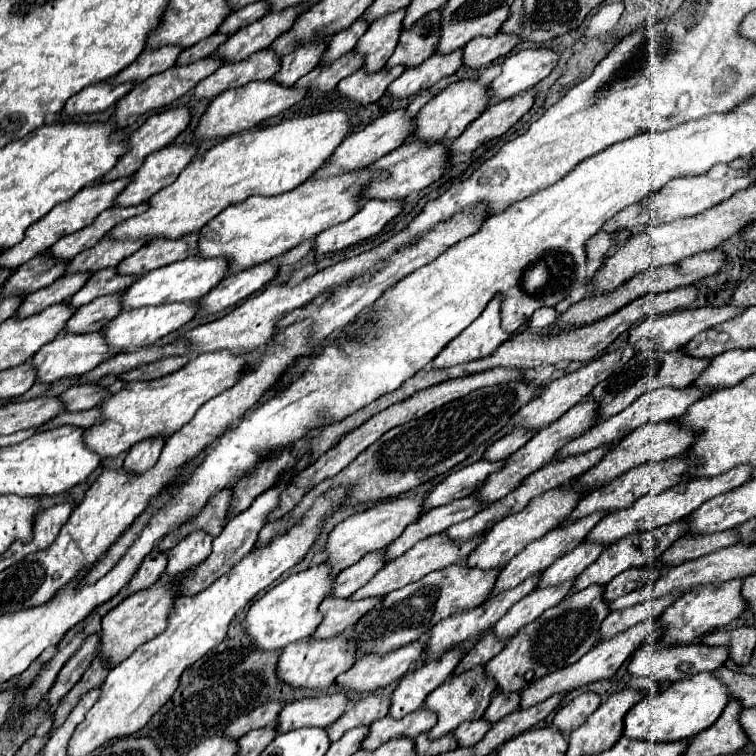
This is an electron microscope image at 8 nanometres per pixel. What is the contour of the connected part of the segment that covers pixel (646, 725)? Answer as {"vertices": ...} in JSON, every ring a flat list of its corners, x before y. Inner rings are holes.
{"vertices":[[700,672,688,680,674,682,666,692,648,696,646,700,632,706,624,716,622,736,630,740,648,740,648,742,688,740,708,730,722,714,726,702,728,702,728,690,724,688,724,684,716,680,710,672]]}

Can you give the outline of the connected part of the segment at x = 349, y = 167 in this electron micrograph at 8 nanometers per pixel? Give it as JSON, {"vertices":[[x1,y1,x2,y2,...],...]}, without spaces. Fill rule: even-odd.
{"vertices":[[396,110,396,112,388,112,384,116,380,116,378,120,370,122,364,130,356,132,356,134,350,134,336,150,334,154,328,158,328,162,318,168,318,172,314,172,312,178,332,178,336,174,344,174,344,172,352,172,352,170,360,170,360,168,366,168,370,164,374,164,374,160,390,154,392,150,396,150,398,146,402,146,402,142,412,134,412,118,406,118,406,112,404,110]]}

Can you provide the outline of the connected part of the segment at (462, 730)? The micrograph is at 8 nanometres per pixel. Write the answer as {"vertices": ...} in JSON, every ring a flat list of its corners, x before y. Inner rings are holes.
{"vertices":[[474,720,474,722,458,726,452,732,452,736,458,740,460,748,472,748,474,744,478,744,484,738,484,734,488,730,490,730,490,724,486,724,486,720]]}

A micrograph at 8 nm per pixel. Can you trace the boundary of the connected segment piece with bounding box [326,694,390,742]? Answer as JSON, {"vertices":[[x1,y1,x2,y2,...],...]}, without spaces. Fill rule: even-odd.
{"vertices":[[368,694,368,696,360,698,350,710,346,710,332,726,328,726,326,732,328,732,330,740,336,742,350,728,370,726,374,720,384,718,388,714,388,708,390,708,390,698,388,696]]}

